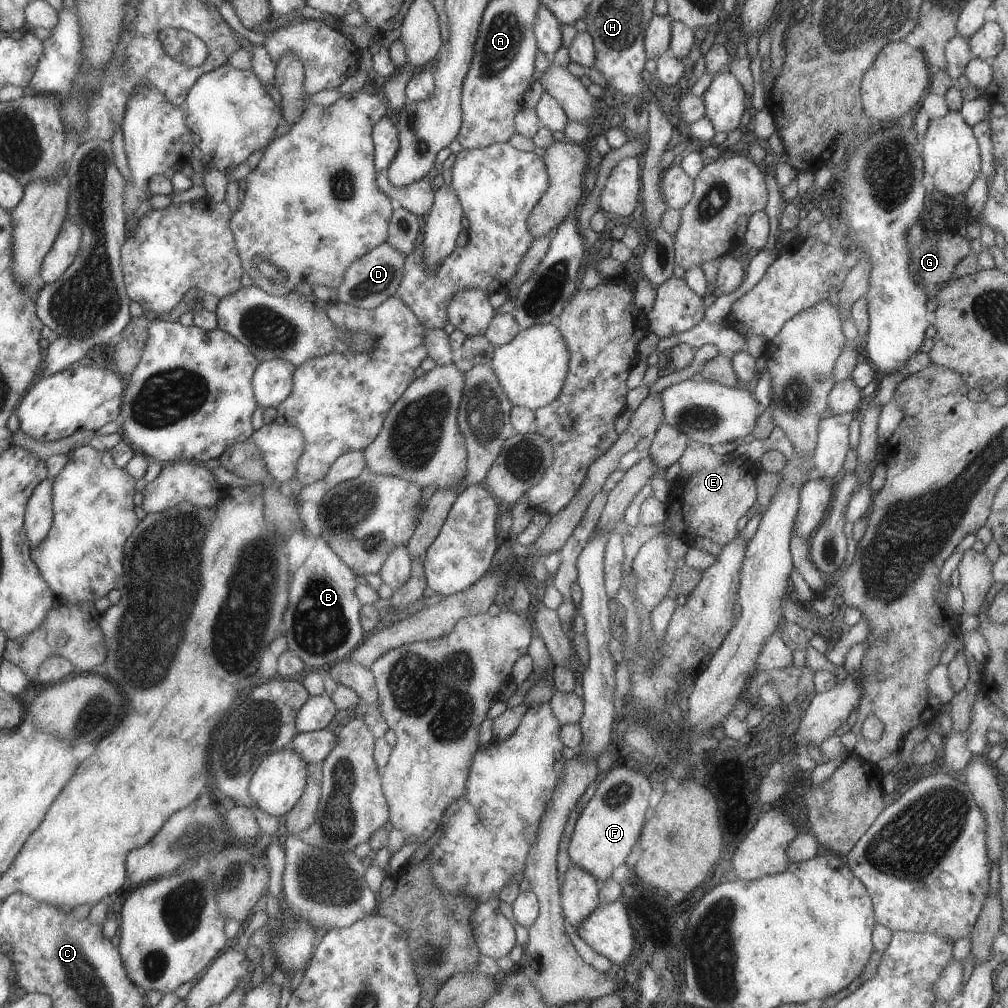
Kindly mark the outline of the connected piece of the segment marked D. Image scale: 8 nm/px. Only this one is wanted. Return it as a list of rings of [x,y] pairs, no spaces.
[[[386,241],[373,248],[346,269],[341,285],[335,288],[338,302],[359,309],[372,310],[379,307],[379,304],[395,295],[404,276],[404,258],[400,251],[395,250]]]

